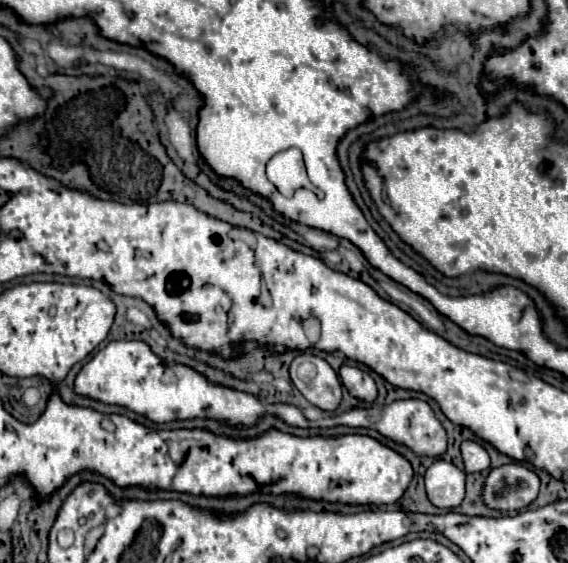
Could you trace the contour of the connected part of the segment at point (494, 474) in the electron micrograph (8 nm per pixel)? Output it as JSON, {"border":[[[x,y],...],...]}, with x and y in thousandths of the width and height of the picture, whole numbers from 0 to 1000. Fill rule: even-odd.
{"border":[[[889,824],[861,835],[850,860],[850,892],[864,906],[903,909],[931,899],[949,874],[949,845],[917,828]]]}

